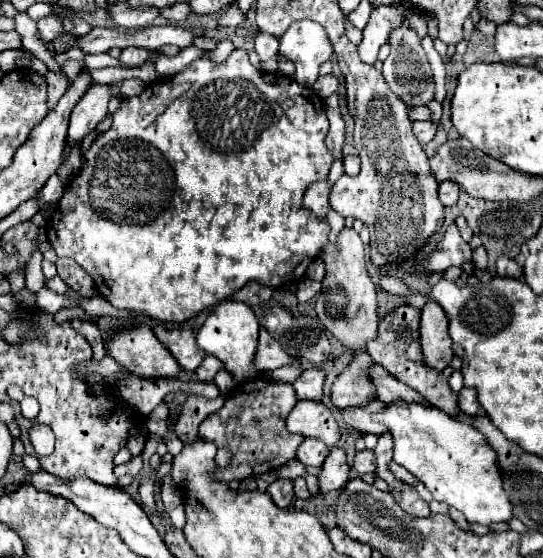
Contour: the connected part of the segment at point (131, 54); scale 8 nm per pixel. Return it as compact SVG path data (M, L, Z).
M128 46L128 48L122 50L120 60L122 60L124 64L128 64L128 66L138 66L138 64L142 64L142 62L146 60L146 56L148 56L148 50L146 50L146 48Z

